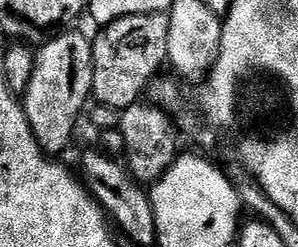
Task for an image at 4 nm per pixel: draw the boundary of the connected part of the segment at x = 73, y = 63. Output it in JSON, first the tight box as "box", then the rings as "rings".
{"box":[22,29,92,157],"rings":[[[68,29],[61,34],[53,35],[35,52],[33,76],[30,77],[29,87],[22,96],[26,121],[30,121],[30,129],[38,145],[49,157],[60,157],[60,154],[71,145],[72,134],[80,123],[80,114],[92,99],[92,39],[76,30]]]}

